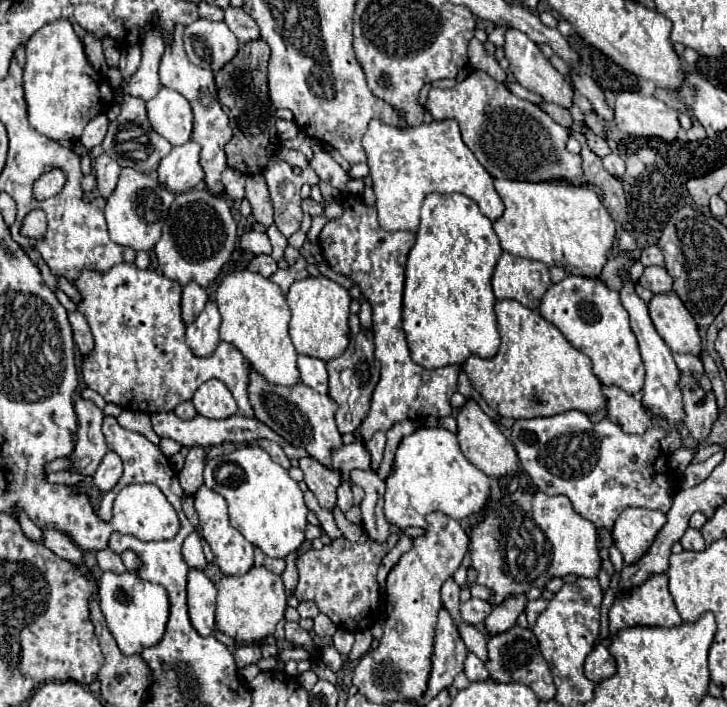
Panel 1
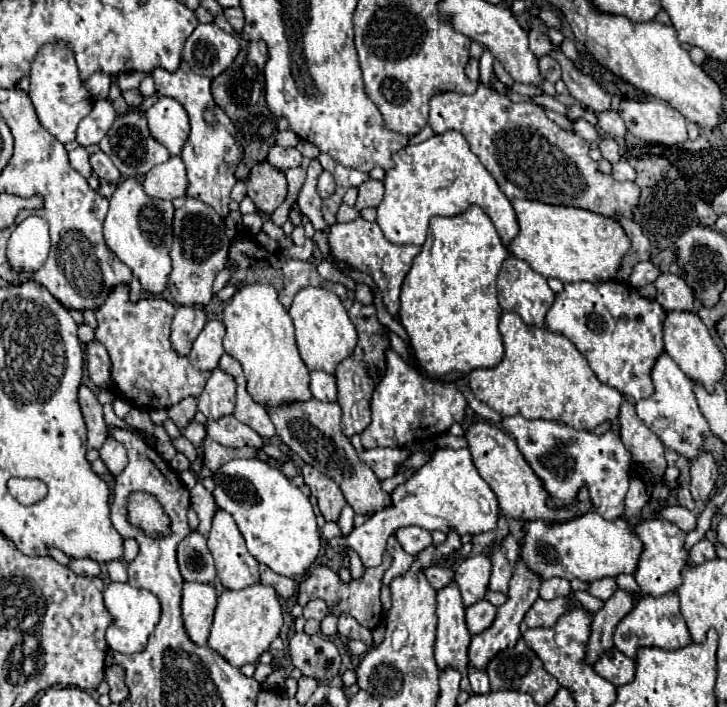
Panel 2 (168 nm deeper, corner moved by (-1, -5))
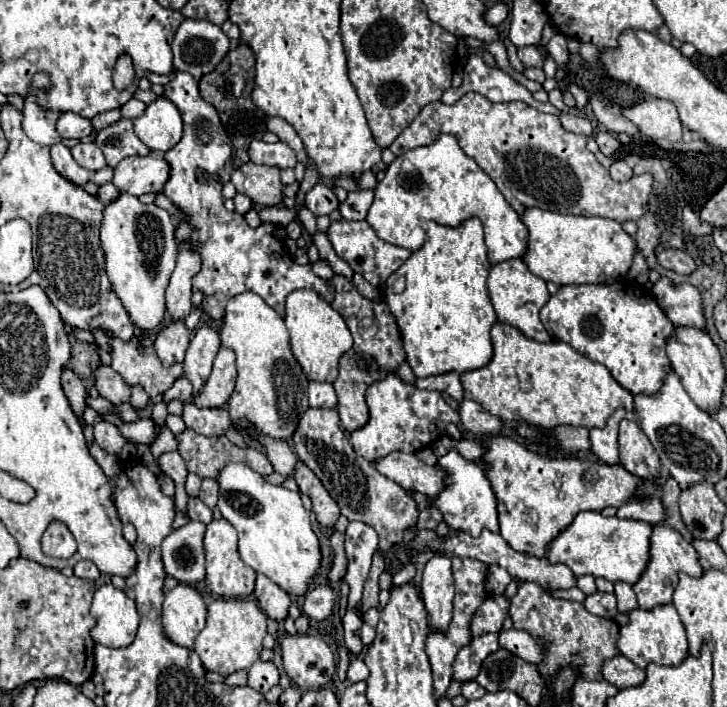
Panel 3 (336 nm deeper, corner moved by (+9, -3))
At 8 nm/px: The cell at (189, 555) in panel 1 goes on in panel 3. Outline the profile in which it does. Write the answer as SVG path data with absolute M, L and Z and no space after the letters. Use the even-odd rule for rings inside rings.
M188 521L162 541L162 561L168 575L180 583L196 585L206 577L204 571L204 533L206 525Z

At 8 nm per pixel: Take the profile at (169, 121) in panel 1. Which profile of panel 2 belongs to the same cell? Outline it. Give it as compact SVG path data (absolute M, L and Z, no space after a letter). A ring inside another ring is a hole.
M158 97L158 101L146 111L146 119L152 137L162 143L170 155L180 155L190 133L184 107L172 97Z

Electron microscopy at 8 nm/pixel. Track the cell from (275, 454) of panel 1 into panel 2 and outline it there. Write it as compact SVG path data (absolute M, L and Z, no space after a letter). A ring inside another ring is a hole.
M226 415L218 421L208 421L206 433L208 433L208 437L216 439L220 445L226 445L226 447L248 445L254 449L262 449L266 445L266 441L254 429L240 423L234 415Z

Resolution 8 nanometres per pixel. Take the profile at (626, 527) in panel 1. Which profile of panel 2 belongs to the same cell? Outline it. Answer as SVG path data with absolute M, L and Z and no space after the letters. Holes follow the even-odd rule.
M666 519L642 521L642 523L634 525L634 533L644 543L644 549L638 559L638 567L634 571L634 579L636 579L638 587L644 591L644 595L664 595L668 591L676 591L682 583L680 571L688 559L688 551L684 549L686 533Z

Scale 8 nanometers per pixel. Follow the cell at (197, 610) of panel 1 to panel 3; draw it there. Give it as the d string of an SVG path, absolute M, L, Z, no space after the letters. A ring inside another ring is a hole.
M180 583L166 593L162 603L162 629L164 635L186 649L192 649L196 635L206 625L206 603L192 587Z

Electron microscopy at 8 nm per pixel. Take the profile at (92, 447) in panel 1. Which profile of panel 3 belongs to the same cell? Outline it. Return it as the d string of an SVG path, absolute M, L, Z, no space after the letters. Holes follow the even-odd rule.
M68 367L62 369L62 379L60 381L62 381L62 389L64 389L66 397L68 397L68 403L72 405L72 411L80 417L84 407L86 407L86 403L84 403L84 399L86 399L86 387L84 387L84 383Z

